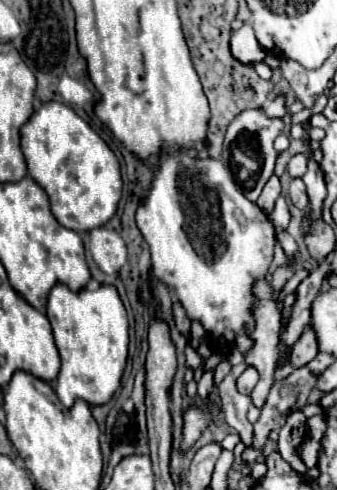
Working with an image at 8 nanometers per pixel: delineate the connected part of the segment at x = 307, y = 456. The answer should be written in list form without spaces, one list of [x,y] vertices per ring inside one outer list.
[[[304,440],[298,446],[298,456],[302,458],[302,462],[308,466],[316,466],[316,452],[320,450],[320,444],[314,444],[314,440]]]

